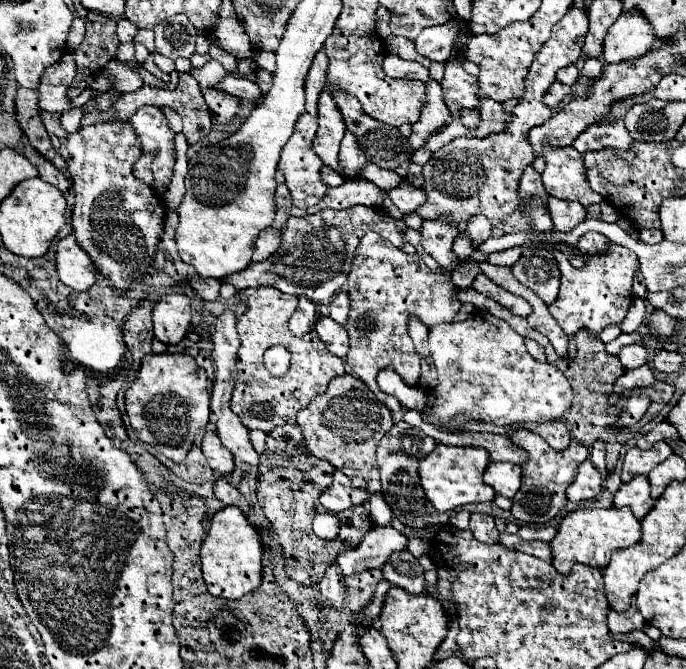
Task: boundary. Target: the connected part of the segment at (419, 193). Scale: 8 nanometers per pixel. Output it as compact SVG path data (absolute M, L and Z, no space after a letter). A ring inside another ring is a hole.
M400 185L400 189L388 191L388 195L402 213L412 213L426 203L426 193L422 189L412 189L410 185Z

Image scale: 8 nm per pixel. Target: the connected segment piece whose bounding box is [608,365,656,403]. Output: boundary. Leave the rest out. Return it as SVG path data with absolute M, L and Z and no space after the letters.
M648 365L632 369L632 371L624 371L624 375L618 377L614 395L608 401L616 403L620 399L620 395L622 395L622 391L634 391L634 389L648 387L648 385L652 385L652 381L656 381L656 379L654 379L654 375L652 375L652 371L650 371Z

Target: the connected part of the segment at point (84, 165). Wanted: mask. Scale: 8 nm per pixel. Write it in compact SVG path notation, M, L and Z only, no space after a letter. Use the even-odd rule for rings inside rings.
M104 121L70 133L60 145L60 155L68 163L76 193L72 213L74 235L96 269L116 289L124 291L152 265L166 217L164 201L132 173L132 165L142 155L140 141L128 121Z

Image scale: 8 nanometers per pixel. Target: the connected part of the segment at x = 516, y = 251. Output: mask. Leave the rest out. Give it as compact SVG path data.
M512 247L508 251L500 251L500 253L492 253L490 255L490 263L492 265L504 265L504 267L512 267L522 255L520 247Z

